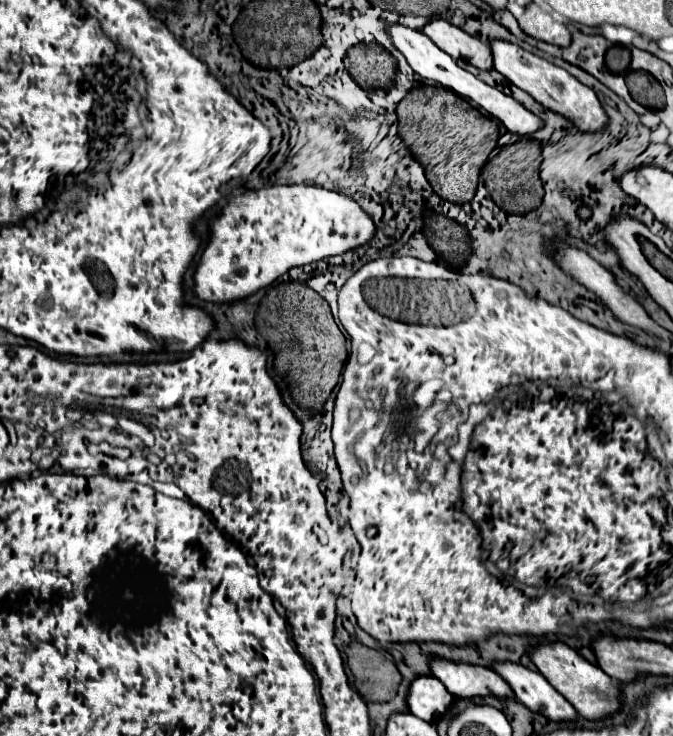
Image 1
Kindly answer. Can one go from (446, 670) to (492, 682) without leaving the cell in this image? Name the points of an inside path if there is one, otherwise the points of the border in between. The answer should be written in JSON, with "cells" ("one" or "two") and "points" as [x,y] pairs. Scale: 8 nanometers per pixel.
{"cells":"one","points":[[469,681]]}

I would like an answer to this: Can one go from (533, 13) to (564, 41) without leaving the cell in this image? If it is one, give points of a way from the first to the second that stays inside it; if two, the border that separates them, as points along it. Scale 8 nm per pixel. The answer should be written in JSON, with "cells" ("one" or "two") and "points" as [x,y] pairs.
{"cells":"one","points":[[548,27]]}

